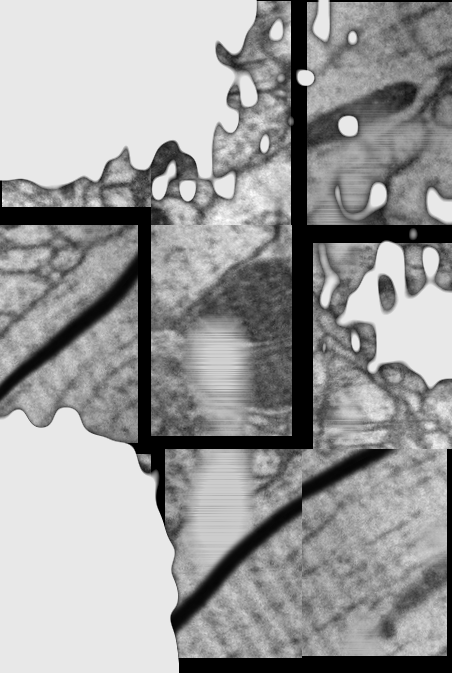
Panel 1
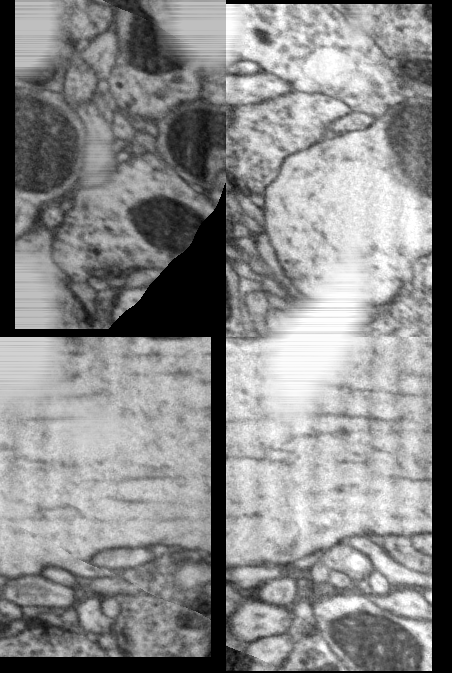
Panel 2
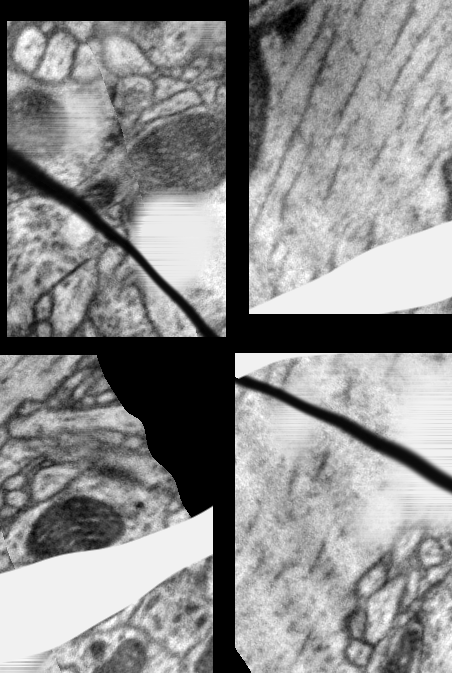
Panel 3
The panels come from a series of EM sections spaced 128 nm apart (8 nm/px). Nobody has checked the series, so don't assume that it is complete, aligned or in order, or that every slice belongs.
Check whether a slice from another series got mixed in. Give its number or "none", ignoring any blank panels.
none

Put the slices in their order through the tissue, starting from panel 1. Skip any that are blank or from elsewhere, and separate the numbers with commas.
1, 2, 3

